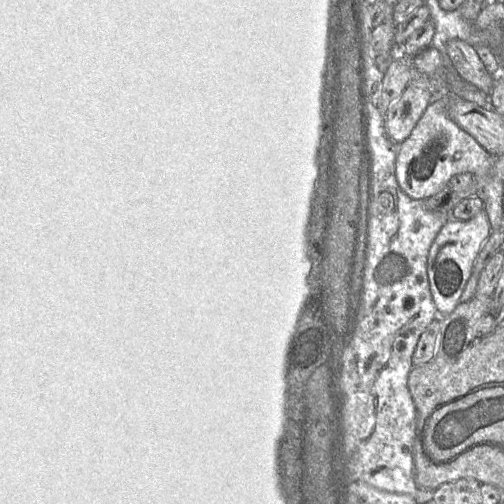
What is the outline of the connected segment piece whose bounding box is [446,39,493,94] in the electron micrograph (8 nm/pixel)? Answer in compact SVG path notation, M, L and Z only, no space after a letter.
M452 39L446 44L446 53L451 67L464 81L489 94L493 77L487 72L474 46L459 39Z

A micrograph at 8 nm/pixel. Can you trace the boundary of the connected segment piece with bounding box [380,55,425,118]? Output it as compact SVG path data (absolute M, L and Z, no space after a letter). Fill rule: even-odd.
M395 55L383 77L380 112L385 116L389 105L397 100L415 76L425 75L414 68L410 58Z

